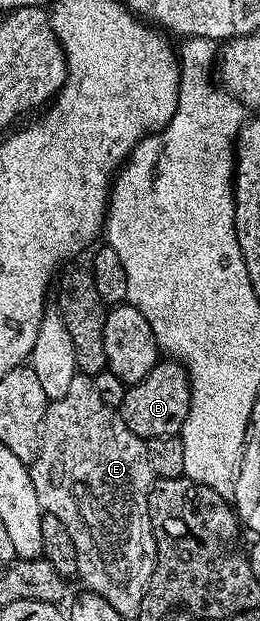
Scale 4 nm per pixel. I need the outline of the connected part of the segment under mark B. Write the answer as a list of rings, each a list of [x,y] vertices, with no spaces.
[[[159,360],[143,380],[126,389],[119,413],[123,424],[127,424],[135,436],[148,440],[159,436],[180,435],[185,429],[190,408],[189,373],[176,360]]]

